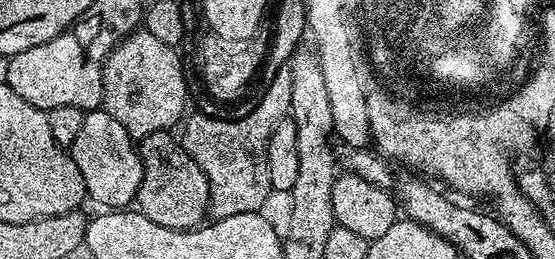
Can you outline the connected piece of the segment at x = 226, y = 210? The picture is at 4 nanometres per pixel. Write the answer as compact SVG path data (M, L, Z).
M290 65L282 66L268 81L271 83L263 99L244 118L214 118L211 114L186 115L181 126L181 141L209 180L209 214L212 219L237 216L241 212L262 211L265 196L269 196L272 190L267 167L269 136L273 136L273 128L277 128L277 124L291 113L293 80L287 82L291 71Z

